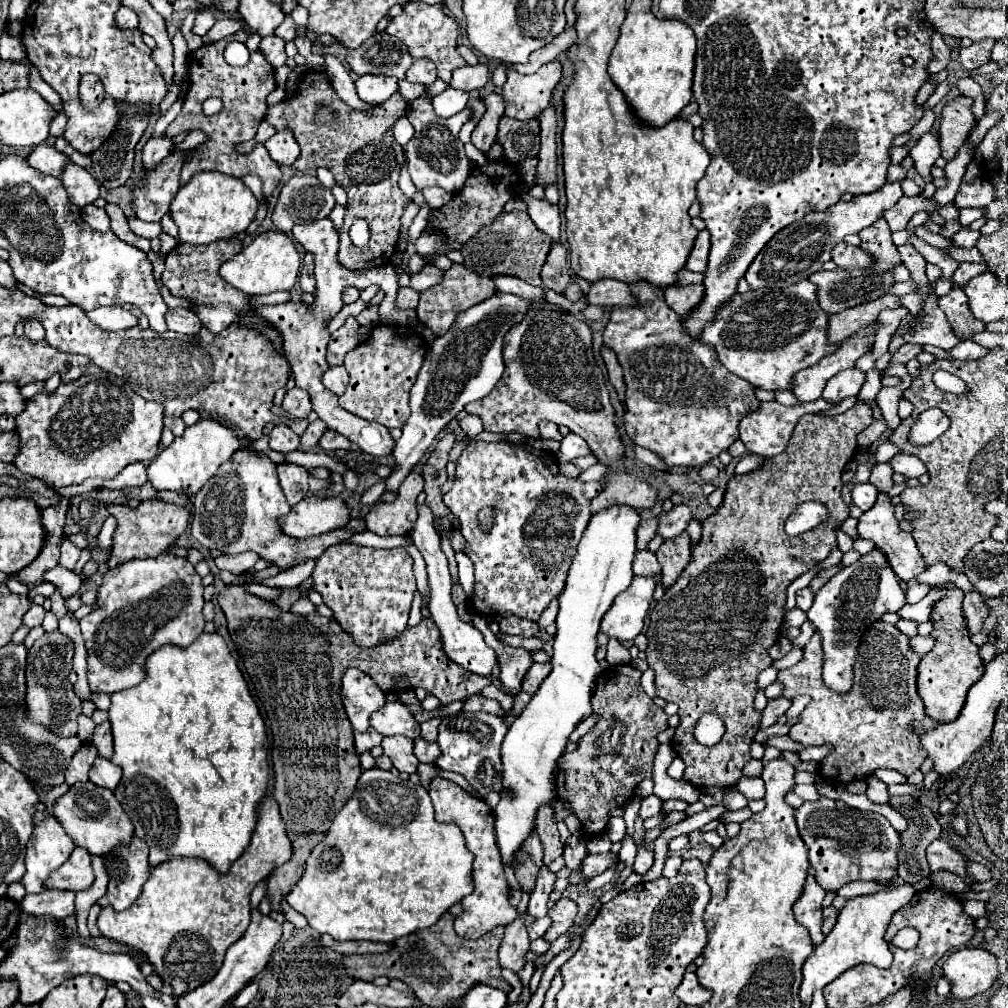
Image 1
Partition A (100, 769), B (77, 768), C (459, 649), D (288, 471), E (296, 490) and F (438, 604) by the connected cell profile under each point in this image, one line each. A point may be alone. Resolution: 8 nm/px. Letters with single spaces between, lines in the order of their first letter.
A
B
C F
D E

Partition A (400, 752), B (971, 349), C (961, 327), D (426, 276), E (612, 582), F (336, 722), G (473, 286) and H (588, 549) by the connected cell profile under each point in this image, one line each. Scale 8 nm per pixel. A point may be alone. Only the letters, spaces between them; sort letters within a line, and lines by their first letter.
A
B
C
D
E H
F
G

